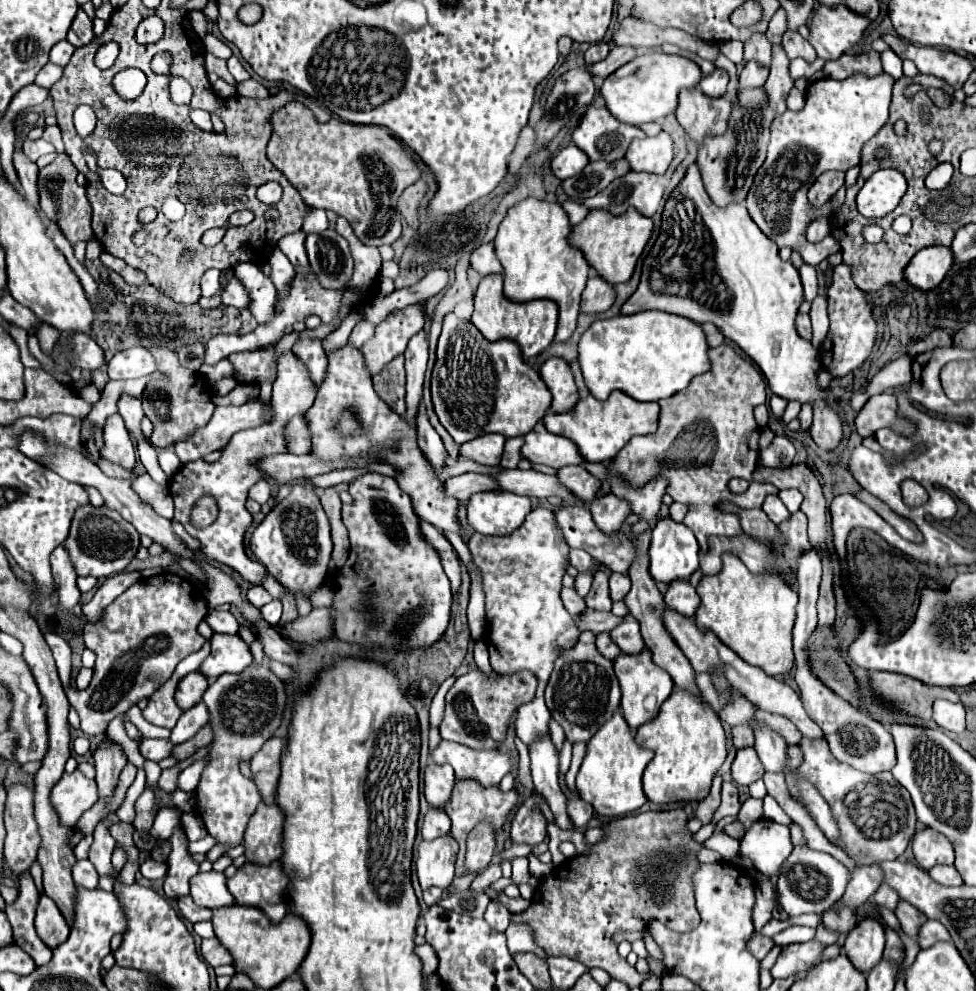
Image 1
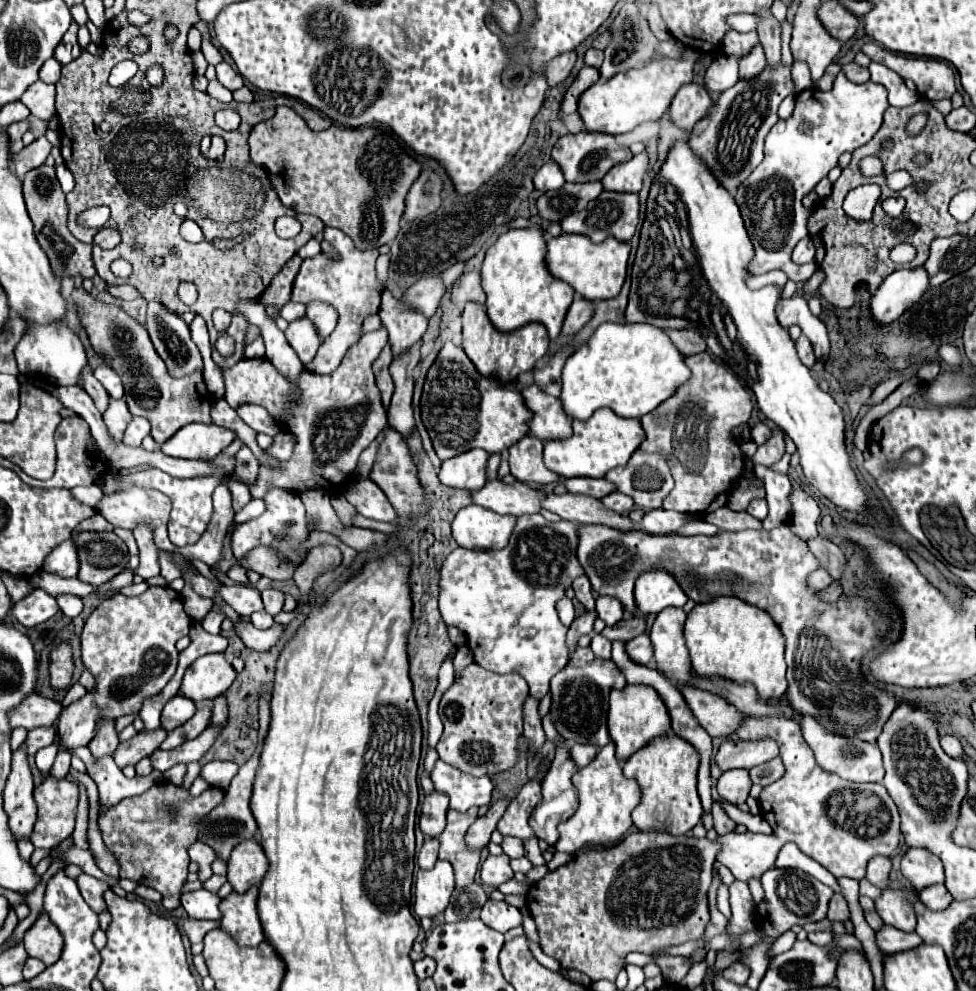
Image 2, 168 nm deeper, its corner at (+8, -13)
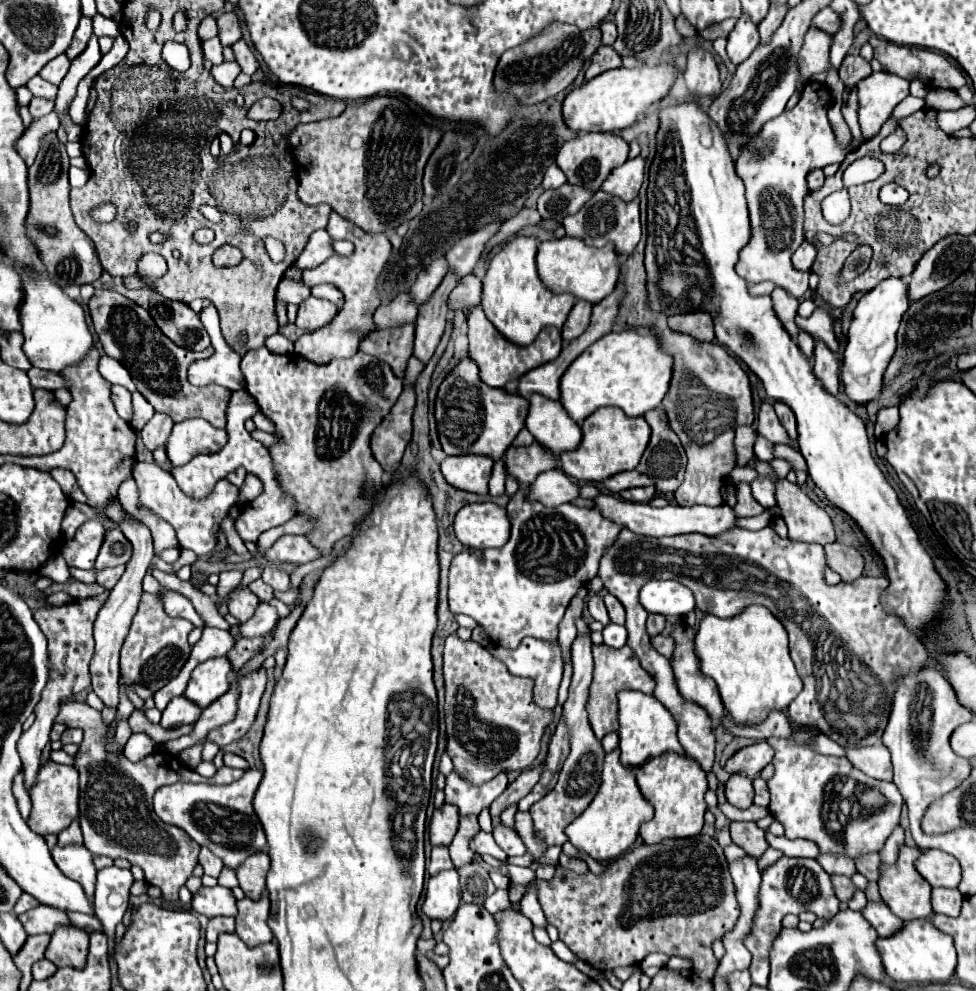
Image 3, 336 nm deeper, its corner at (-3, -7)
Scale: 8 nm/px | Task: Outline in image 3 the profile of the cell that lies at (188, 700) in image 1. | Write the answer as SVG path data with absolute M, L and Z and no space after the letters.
M178 696L162 712L160 724L164 728L176 728L176 726L182 726L182 724L194 724L200 718L200 714L202 714L202 708L198 708L198 704L186 700L184 696Z

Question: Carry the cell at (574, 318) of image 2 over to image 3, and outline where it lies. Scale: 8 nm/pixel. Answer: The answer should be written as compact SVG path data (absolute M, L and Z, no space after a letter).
M578 300L574 304L574 308L568 314L568 324L564 324L564 330L562 330L562 338L564 338L566 344L572 342L574 338L578 338L588 328L590 314L592 314L592 304L590 302Z

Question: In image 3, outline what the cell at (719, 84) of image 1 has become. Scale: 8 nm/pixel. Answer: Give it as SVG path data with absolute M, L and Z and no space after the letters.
M740 16L734 30L730 32L728 36L728 56L734 64L740 64L744 62L752 52L754 48L758 46L760 42L760 34L758 34L758 26L750 20L750 16Z

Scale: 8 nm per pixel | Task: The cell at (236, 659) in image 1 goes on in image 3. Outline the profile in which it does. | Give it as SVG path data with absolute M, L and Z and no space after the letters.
M226 656L202 662L192 672L192 678L188 682L184 696L190 702L198 704L200 708L206 708L208 704L212 704L216 698L220 698L228 690L230 670L232 670L232 666Z

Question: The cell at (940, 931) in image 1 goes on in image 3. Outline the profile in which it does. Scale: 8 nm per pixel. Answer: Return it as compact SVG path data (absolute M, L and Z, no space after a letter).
M868 900L866 908L862 910L862 916L874 926L878 936L884 936L884 938L890 936L892 932L900 930L900 926L902 926L902 920L898 916L894 916L886 904L878 904L878 902Z

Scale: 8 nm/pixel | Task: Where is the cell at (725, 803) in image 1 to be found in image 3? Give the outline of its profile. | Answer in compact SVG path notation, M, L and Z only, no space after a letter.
M732 822L730 824L732 840L746 850L746 854L760 858L764 850L768 848L768 842L764 838L764 830L760 830L754 822Z

